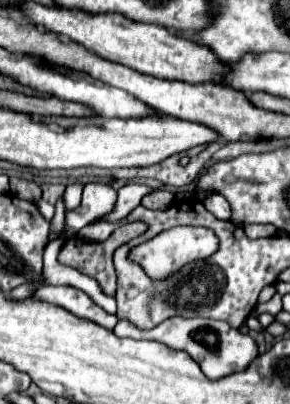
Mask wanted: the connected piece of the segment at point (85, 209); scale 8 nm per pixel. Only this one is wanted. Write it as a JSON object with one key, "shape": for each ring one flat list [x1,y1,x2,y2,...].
{"shape":[[87,183,84,185,81,205,73,211,65,213,65,225,73,231,89,225,97,217,109,213,115,203,115,189,103,183]]}

